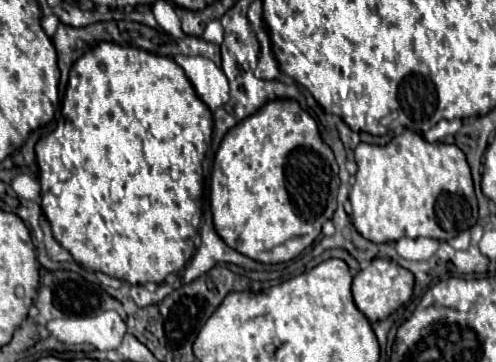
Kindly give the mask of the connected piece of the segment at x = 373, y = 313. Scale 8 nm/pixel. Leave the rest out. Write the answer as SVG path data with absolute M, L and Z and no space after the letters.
M378 257L378 259L372 259L364 269L358 271L358 275L352 281L352 295L354 295L356 307L370 321L380 321L380 319L386 319L390 313L394 313L400 305L404 305L410 299L412 287L414 287L414 275L408 269L400 267L392 259Z

